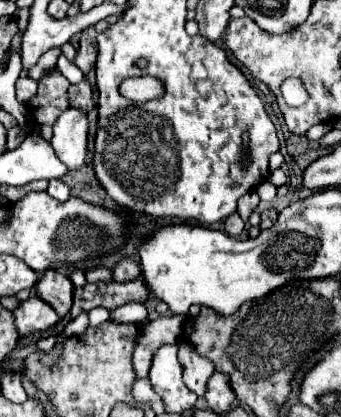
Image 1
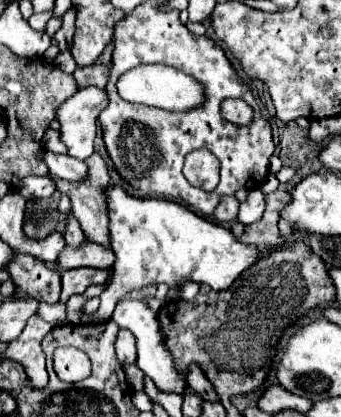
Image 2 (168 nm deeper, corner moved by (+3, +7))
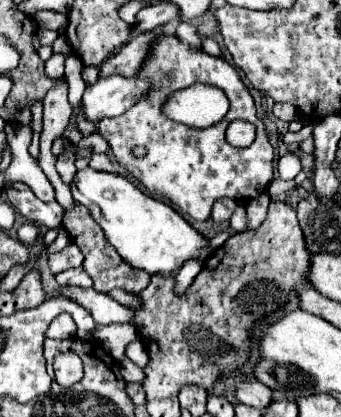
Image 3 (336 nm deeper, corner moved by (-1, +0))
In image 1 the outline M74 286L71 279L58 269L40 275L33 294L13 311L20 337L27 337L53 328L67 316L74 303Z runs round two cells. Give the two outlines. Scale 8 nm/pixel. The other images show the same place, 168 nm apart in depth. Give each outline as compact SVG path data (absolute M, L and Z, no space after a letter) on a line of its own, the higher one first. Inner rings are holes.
M50 269L40 275L36 293L53 306L59 317L69 314L73 303L76 286L71 279L61 274L58 269Z
M35 290L33 294L13 311L20 337L27 337L53 328L62 318L51 304L43 300Z

